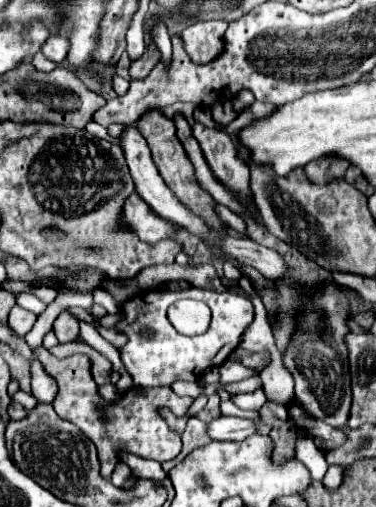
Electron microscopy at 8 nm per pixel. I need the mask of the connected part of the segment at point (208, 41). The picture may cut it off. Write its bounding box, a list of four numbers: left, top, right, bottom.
[182,21,226,63]

